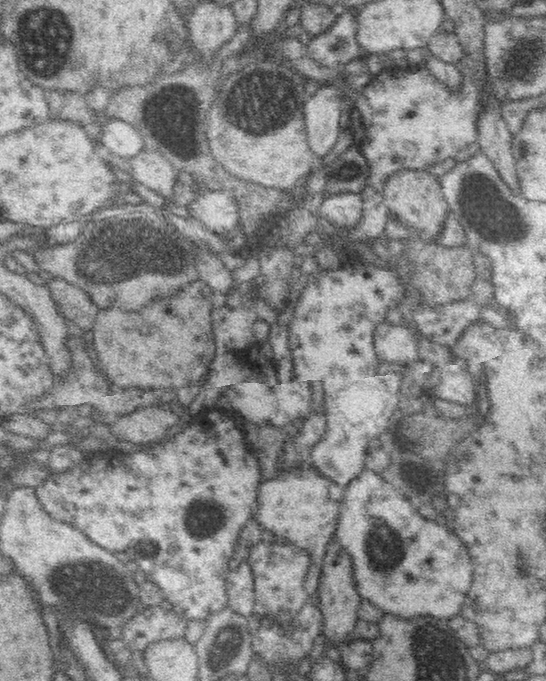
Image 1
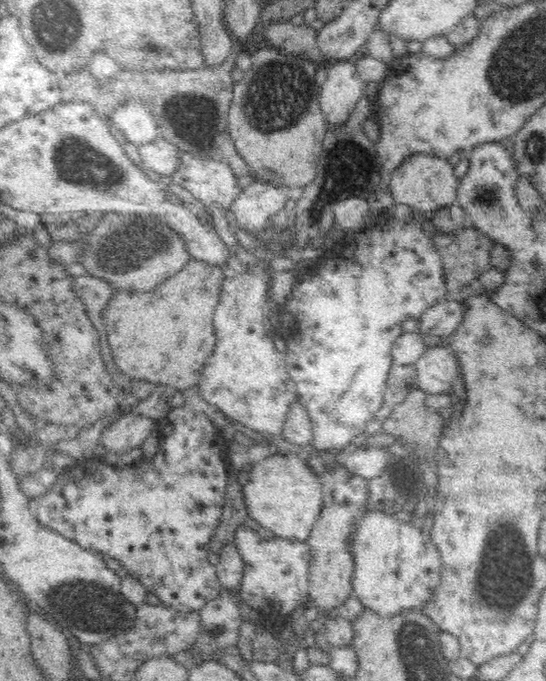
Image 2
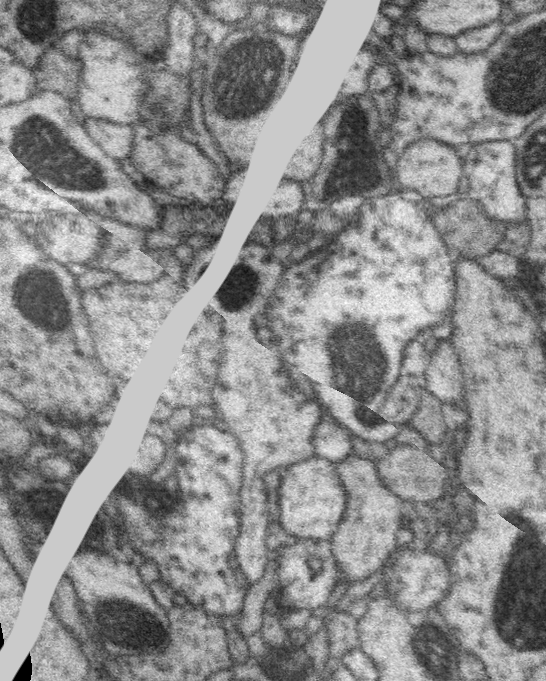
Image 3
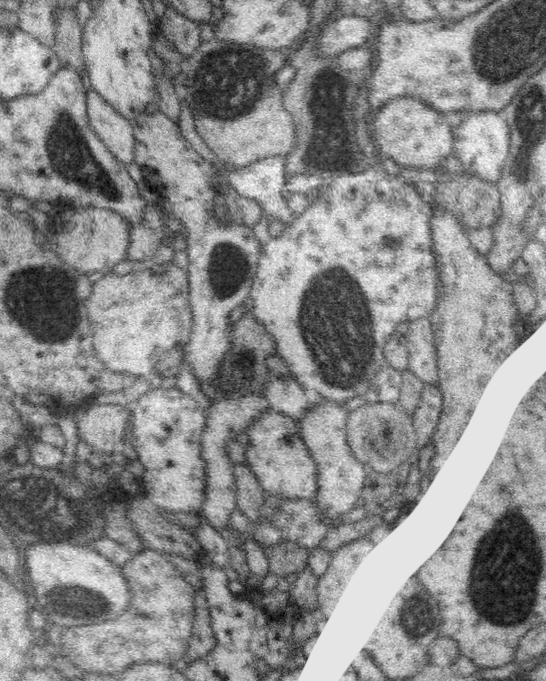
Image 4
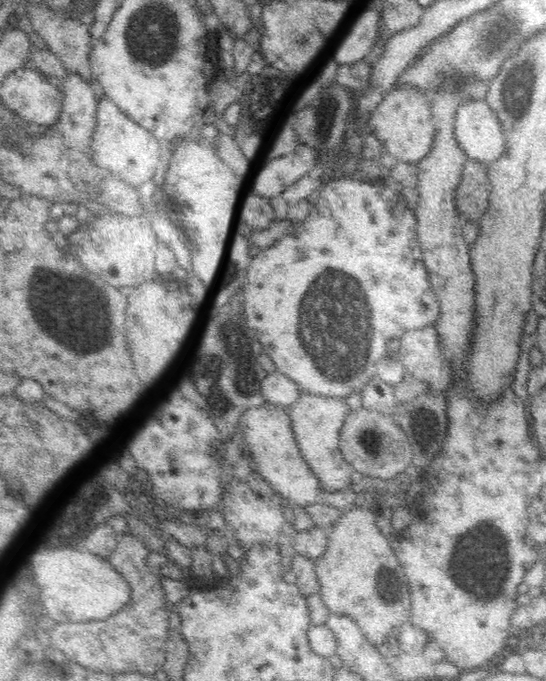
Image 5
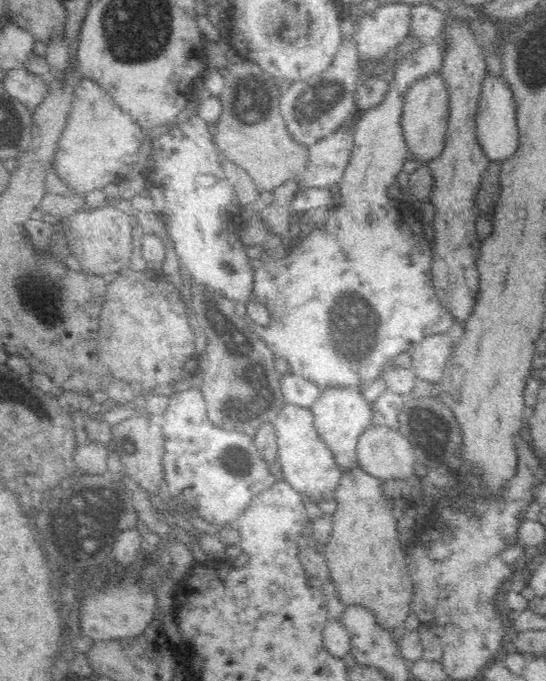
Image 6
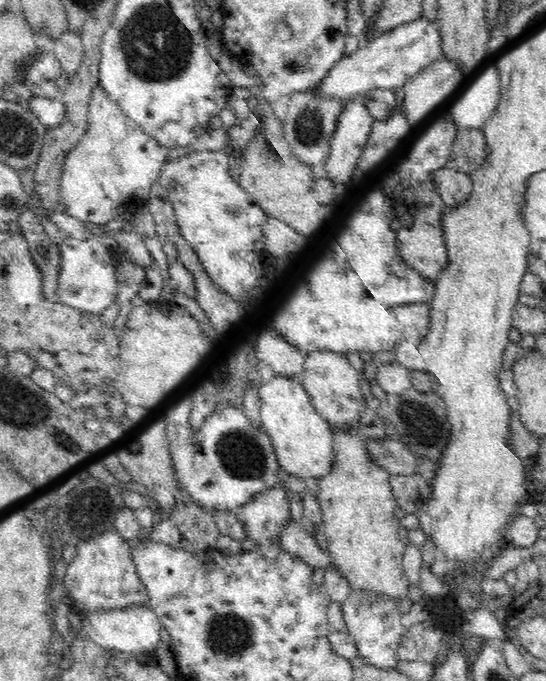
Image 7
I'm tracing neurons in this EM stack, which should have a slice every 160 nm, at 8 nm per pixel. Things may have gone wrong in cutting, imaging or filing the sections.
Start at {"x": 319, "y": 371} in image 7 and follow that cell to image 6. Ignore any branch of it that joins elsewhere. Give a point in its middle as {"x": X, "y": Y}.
{"x": 342, "y": 415}

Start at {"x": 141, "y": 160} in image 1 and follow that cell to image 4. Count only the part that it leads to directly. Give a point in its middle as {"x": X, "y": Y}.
{"x": 116, "y": 133}

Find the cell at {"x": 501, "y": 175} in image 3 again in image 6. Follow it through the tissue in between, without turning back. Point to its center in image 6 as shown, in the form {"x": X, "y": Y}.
{"x": 497, "y": 127}

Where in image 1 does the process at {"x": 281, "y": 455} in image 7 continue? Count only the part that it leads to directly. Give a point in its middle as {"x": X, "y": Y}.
{"x": 302, "y": 505}

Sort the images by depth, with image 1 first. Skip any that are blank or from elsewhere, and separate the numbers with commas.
1, 2, 3, 4, 5, 6, 7

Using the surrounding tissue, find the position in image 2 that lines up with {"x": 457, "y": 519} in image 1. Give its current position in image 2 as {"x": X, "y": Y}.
{"x": 444, "y": 519}

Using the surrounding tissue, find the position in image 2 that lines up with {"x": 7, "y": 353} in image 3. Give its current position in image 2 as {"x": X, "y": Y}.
{"x": 24, "y": 361}

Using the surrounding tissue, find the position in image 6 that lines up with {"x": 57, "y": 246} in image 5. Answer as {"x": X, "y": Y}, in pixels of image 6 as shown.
{"x": 39, "y": 235}

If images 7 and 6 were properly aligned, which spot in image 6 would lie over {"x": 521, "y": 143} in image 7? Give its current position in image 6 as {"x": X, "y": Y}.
{"x": 542, "y": 167}

